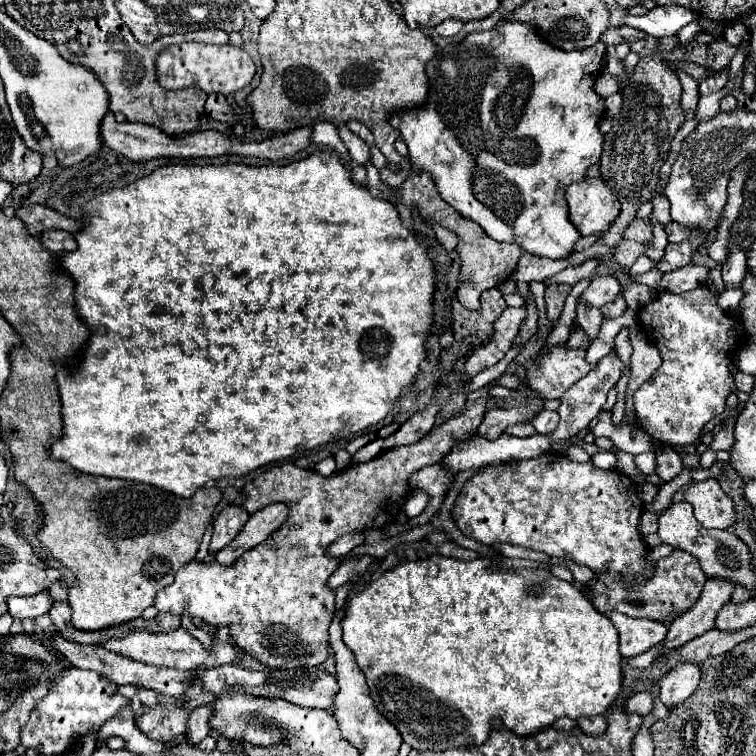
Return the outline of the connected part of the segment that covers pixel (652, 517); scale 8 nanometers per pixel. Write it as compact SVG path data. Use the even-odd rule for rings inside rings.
M644 510L640 516L640 534L654 534L658 530L658 514L656 512L648 512Z

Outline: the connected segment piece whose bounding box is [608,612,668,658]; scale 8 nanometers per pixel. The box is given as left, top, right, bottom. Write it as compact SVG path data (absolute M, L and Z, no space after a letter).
M620 612L608 614L608 618L614 622L616 630L620 632L620 652L622 656L638 656L656 644L660 644L668 628L662 622L646 620L646 618L628 618Z

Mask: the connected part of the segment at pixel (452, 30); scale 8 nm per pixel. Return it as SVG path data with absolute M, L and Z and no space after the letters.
M448 18L448 20L444 20L442 24L438 24L436 26L436 32L440 34L440 36L454 36L454 34L458 34L462 28L464 28L464 20L456 20L456 18Z

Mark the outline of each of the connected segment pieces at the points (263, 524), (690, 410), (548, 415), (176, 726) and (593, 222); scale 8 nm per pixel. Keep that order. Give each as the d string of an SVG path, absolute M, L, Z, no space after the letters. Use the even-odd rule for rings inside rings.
M270 504L262 510L258 510L256 514L250 516L250 520L242 528L242 532L214 556L214 560L222 566L230 566L246 550L254 548L266 536L270 536L270 532L274 532L286 520L286 516L288 516L288 508L284 504Z
M700 286L680 296L658 292L650 304L640 308L640 324L660 350L662 366L634 392L634 408L638 426L658 442L696 444L704 426L726 408L726 398L734 388L728 364L748 338L740 320L722 312L716 298Z
M542 410L540 414L536 414L532 418L532 426L536 428L536 432L540 434L548 434L556 428L558 424L558 412L550 412L550 410Z
M200 692L188 700L182 702L182 696L158 696L158 706L148 708L142 706L142 714L136 720L136 726L150 738L168 742L176 736L186 734L186 722L188 716L206 704L214 704L216 696L210 692Z
M586 178L580 184L570 184L566 190L566 200L570 208L570 222L578 228L580 236L602 236L606 228L618 218L620 214L620 202L610 192L610 188L602 180Z

